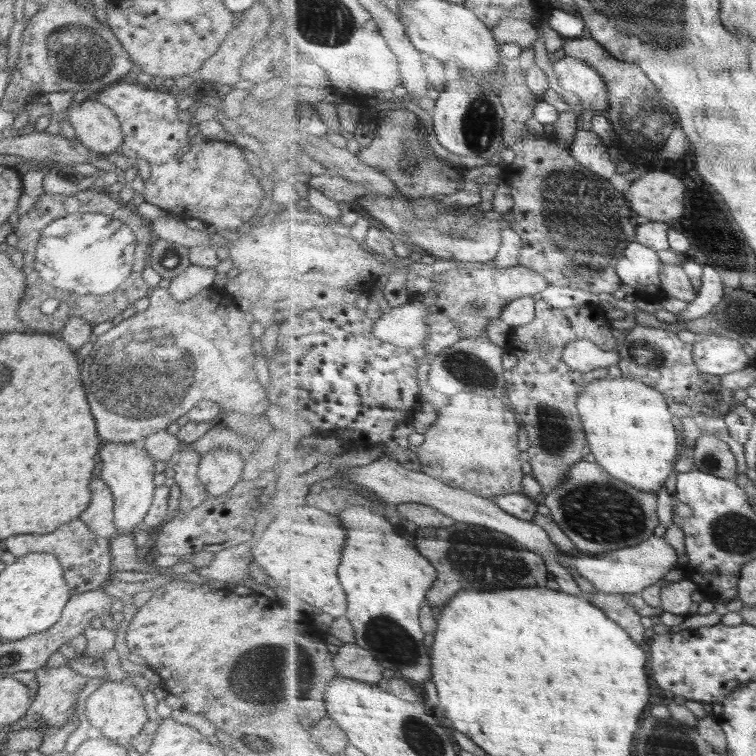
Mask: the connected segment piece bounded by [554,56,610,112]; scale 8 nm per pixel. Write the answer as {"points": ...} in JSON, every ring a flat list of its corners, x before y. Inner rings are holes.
{"points":[[564,56,554,65,554,69,564,88,586,98,586,108,589,104,592,108,592,104,594,104,594,108,603,110,603,112,610,110,606,79,596,68,588,65,584,60]]}

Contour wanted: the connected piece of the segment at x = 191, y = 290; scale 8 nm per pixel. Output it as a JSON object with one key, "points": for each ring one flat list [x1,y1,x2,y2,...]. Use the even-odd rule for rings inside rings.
{"points":[[191,264,180,276,170,280,165,285,176,300,188,300,196,296,197,292,214,285,217,272,212,268,202,268]]}

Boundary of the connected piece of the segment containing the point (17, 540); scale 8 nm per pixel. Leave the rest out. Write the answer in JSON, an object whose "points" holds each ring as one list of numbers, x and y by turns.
{"points":[[82,520,68,522,52,534,10,536,1,544,4,550,15,557,26,556,31,552,45,552,56,556,66,573,66,583,71,589,71,595,83,594,101,588,102,585,111,580,110,565,113,564,111,540,94,535]]}

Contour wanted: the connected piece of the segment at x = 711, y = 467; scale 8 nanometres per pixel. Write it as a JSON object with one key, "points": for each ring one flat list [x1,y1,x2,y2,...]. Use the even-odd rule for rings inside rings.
{"points":[[714,435,698,439,695,447,695,465,701,472,724,479,737,479,740,476,736,453,725,439]]}

